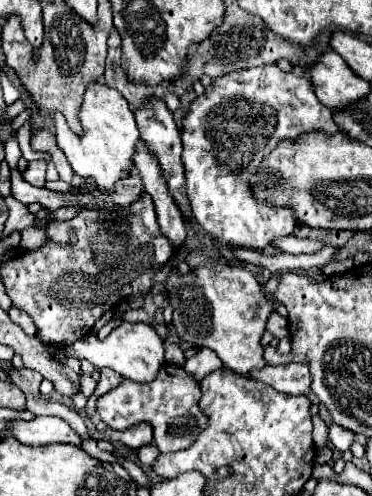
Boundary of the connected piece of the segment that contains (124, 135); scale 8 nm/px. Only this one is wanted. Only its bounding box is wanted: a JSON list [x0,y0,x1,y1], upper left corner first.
[55,82,139,196]

